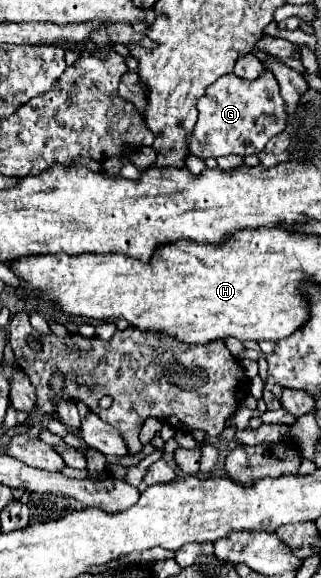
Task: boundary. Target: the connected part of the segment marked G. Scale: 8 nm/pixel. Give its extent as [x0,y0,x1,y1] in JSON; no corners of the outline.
[189,70,287,158]

